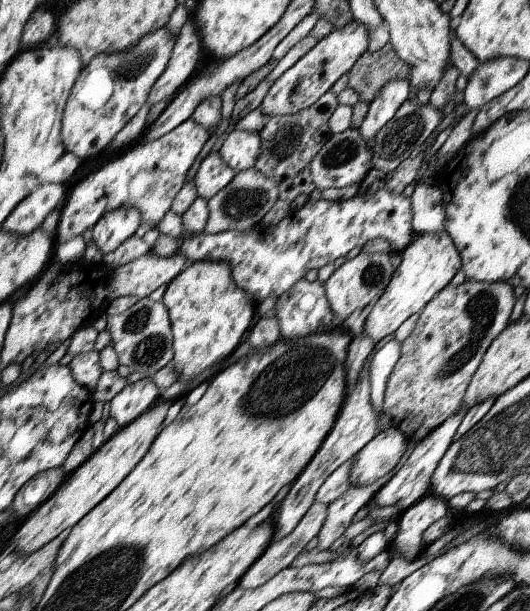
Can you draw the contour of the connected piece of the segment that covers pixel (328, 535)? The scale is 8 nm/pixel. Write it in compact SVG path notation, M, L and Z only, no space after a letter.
M385 479L374 481L372 485L360 488L348 489L342 493L335 501L328 504L326 513L326 523L322 525L320 535L318 535L318 551L330 550L346 529L353 523L354 516L361 508L366 508L374 495L386 483Z

